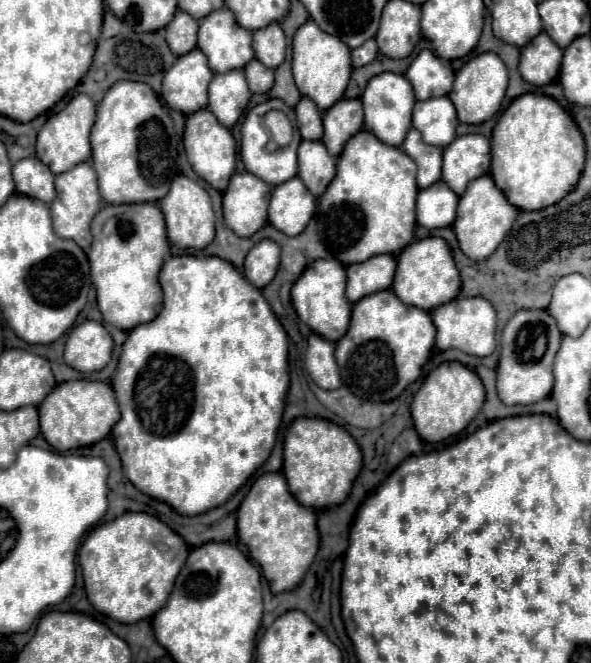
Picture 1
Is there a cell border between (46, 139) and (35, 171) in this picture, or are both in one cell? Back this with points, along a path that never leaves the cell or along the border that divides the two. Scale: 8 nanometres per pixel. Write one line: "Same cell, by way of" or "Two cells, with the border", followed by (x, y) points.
Two cells, with the border (36, 155), (37, 158), (39, 158), (39, 160), (41, 160), (41, 162), (45, 164), (46, 167), (49, 167), (49, 170), (56, 175)

